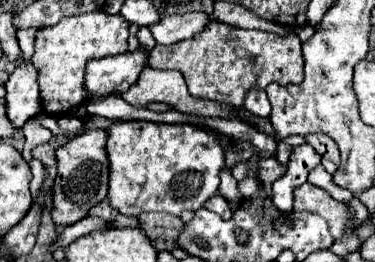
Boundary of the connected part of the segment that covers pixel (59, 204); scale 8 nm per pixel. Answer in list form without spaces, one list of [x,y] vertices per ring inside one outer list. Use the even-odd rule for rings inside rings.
[[[86,130],[56,150],[58,176],[52,186],[52,222],[56,226],[70,226],[84,216],[88,210],[108,196],[108,160],[106,160],[106,132]]]

